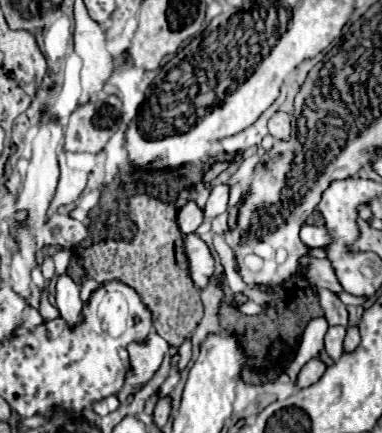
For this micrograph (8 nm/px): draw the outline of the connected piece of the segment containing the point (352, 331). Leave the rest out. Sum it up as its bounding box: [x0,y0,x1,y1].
[345,326,359,352]

